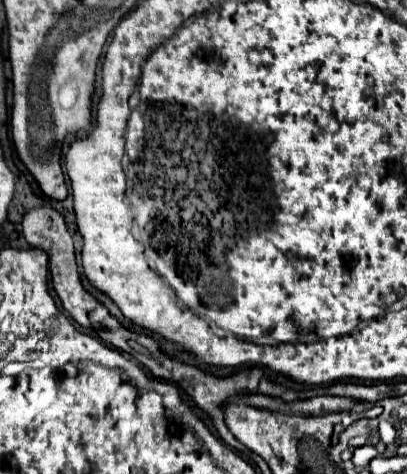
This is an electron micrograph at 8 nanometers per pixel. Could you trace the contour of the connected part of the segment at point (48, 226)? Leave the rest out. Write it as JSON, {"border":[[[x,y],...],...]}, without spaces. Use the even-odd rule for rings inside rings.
{"border":[[[40,207],[40,209],[32,209],[24,215],[22,221],[24,227],[24,237],[30,245],[40,247],[48,253],[48,265],[50,265],[50,275],[52,275],[52,285],[56,295],[62,301],[62,307],[70,313],[70,317],[90,329],[92,327],[92,313],[94,311],[104,311],[104,305],[100,301],[96,301],[80,283],[80,275],[78,275],[78,267],[76,267],[76,257],[74,257],[74,241],[72,235],[66,227],[66,221],[62,219],[62,215],[50,207]]]}

